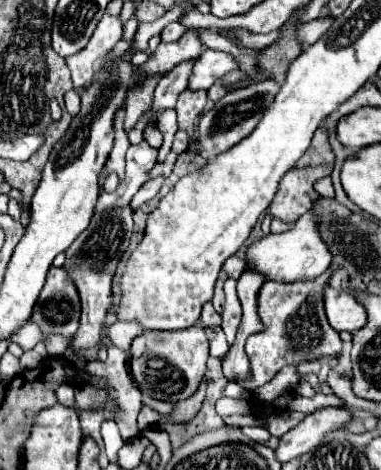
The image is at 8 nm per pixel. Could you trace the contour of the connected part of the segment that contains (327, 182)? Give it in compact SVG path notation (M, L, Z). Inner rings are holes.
M331 177L319 179L319 181L315 183L315 189L317 189L317 193L319 193L321 197L329 197L329 199L335 197L335 189L333 189L333 183L331 183Z

